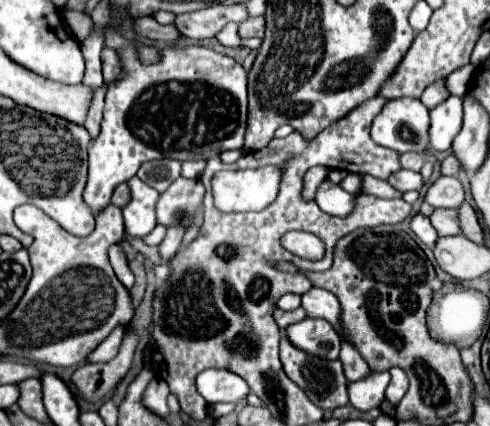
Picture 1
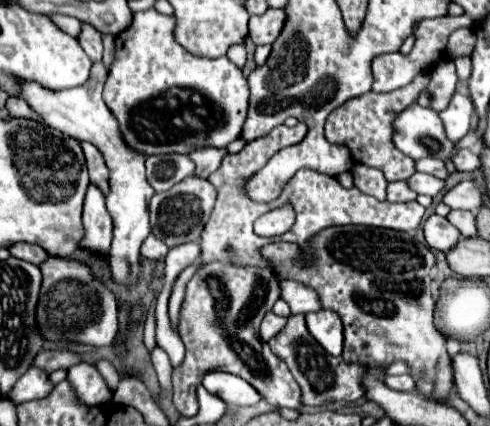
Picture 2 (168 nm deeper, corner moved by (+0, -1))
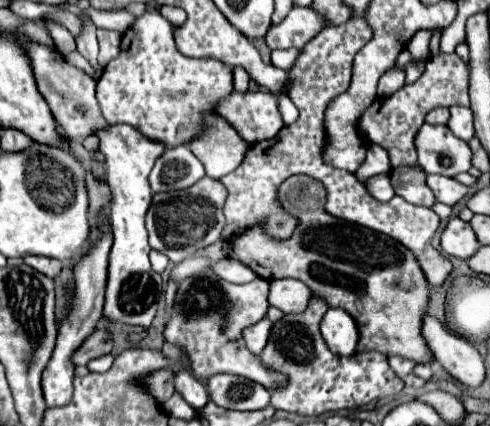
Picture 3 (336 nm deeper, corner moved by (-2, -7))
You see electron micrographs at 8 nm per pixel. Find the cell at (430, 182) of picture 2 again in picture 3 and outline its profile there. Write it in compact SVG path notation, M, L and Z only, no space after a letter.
M428 174L428 186L432 188L434 196L438 198L438 202L444 202L448 206L456 206L460 200L466 198L468 194L468 186L460 184L454 178L446 178L446 176L438 176L438 174Z

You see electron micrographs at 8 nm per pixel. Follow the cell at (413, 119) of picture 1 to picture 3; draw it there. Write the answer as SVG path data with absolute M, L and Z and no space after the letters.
M424 124L416 136L418 164L428 174L456 176L468 172L472 150L468 142L456 138L448 126Z

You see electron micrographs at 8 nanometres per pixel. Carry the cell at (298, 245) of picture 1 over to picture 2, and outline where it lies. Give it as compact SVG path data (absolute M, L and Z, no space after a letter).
M334 226L334 228L326 228L322 230L314 240L312 240L312 246L314 246L314 252L316 252L316 262L312 266L296 266L296 258L300 256L300 248L292 242L279 241L276 244L268 244L262 248L262 254L274 264L276 272L280 278L290 278L290 280L298 280L310 288L314 288L322 300L322 308L328 308L336 314L340 314L342 318L342 324L344 324L344 352L342 352L342 358L344 362L350 362L350 364L362 364L366 368L384 368L392 362L406 362L408 368L410 368L410 376L416 378L416 390L424 396L424 398L432 398L434 402L446 402L448 394L452 392L452 386L454 386L454 372L452 372L452 358L450 354L446 352L446 340L444 336L434 328L432 324L432 312L434 312L434 300L432 300L432 294L430 294L430 272L436 264L436 258L434 254L430 252L430 248L422 242L418 242L412 234L408 232L398 232L398 230L386 230L386 228L368 228L368 226Z

